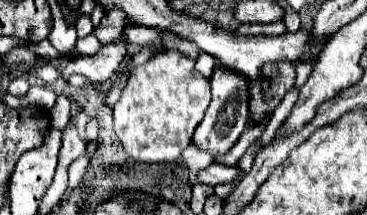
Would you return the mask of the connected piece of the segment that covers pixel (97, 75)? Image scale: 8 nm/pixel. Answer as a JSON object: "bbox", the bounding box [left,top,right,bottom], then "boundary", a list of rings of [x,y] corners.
{"bbox":[68,36,128,84],"boundary":[[[122,36],[122,40],[116,40],[108,46],[102,46],[92,56],[78,56],[74,58],[68,68],[72,74],[82,74],[94,84],[106,82],[122,64],[122,60],[128,56],[128,40]]]}

